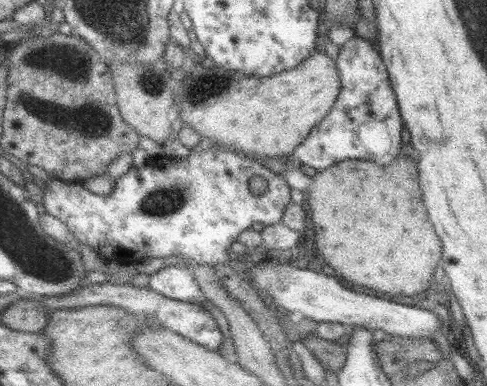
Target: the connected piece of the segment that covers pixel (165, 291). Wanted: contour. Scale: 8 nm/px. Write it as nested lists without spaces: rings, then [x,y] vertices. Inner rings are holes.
[[[178,264],[152,273],[149,278],[149,290],[162,294],[162,296],[198,305],[207,299],[204,292],[200,290],[194,274],[188,268],[182,268]]]

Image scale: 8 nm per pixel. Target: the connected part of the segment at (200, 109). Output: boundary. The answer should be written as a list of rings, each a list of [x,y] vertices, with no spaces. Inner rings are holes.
[[[317,51],[292,70],[263,77],[248,76],[216,64],[206,68],[199,58],[195,58],[195,63],[197,65],[193,71],[181,80],[175,102],[173,98],[173,115],[179,115],[184,126],[193,128],[202,136],[202,140],[209,138],[212,142],[217,142],[216,146],[232,149],[236,154],[262,161],[279,158],[282,154],[292,158],[296,147],[302,144],[308,133],[330,112],[341,87],[337,64],[326,52]]]

